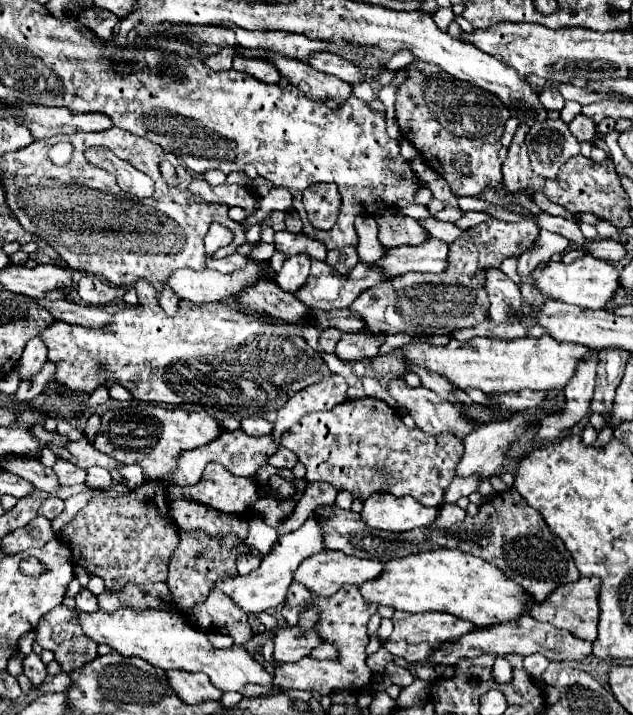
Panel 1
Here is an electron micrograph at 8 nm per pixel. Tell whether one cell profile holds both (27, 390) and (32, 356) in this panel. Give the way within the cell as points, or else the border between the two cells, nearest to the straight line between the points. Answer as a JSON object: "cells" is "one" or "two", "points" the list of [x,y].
{"cells":"two","points":[[20,382],[33,379],[33,377],[35,377],[35,375],[39,373],[39,371],[41,371],[43,365],[48,360]]}

